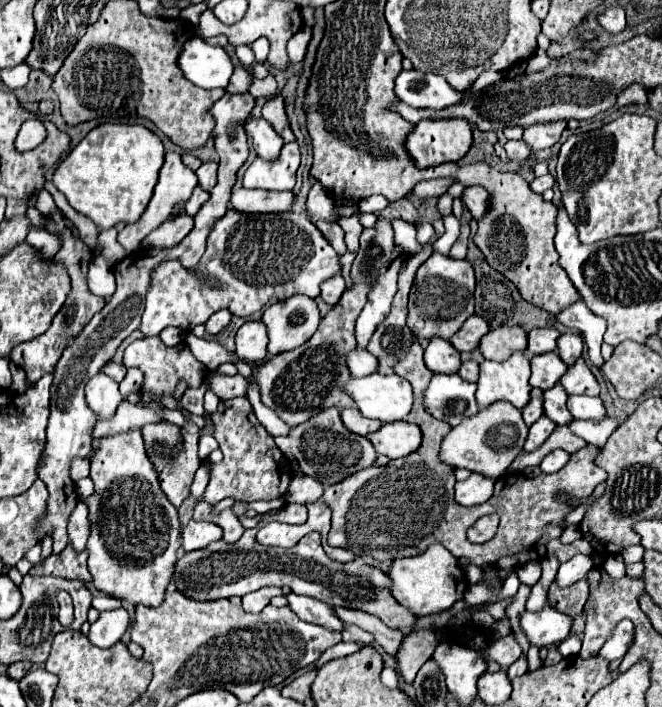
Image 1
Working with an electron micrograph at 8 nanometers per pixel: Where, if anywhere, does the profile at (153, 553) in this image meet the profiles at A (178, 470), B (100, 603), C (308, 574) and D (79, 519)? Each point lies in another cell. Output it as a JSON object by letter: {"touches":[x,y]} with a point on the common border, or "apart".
{"A":{"touches":[161,486]},"B":{"touches":[114,596]},"C":{"touches":[174,565]},"D":{"touches":[90,523]}}

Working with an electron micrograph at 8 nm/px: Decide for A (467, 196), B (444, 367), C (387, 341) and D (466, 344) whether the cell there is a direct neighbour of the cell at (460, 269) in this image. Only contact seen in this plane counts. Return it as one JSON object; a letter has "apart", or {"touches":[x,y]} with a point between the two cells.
{"A":"apart","B":{"touches":[439,337]},"C":{"touches":[408,298]},"D":{"touches":[461,326]}}

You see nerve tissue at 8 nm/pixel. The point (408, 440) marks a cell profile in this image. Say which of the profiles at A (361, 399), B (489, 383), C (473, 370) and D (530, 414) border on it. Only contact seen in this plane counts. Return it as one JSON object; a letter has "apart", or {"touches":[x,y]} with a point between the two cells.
{"A":{"touches":[393,421]},"B":"apart","C":"apart","D":"apart"}

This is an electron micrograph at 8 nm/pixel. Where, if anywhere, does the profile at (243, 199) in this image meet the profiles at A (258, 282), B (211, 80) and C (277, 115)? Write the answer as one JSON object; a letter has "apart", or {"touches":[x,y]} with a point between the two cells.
{"A":{"touches":[258,213]},"B":"apart","C":"apart"}

